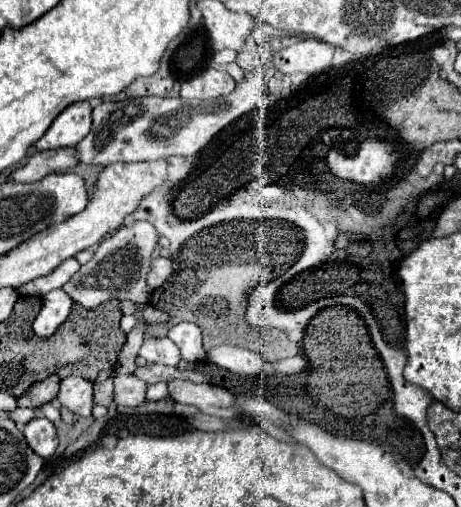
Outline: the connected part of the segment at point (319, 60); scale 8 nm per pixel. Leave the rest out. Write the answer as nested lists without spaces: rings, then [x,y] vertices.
[[[304,39],[278,51],[272,63],[282,73],[288,73],[288,75],[306,73],[310,77],[316,77],[332,67],[334,51],[336,51],[334,45],[328,45],[318,39]]]

